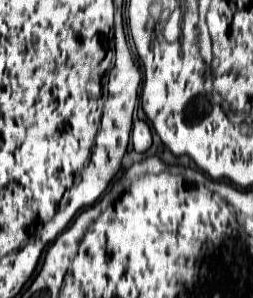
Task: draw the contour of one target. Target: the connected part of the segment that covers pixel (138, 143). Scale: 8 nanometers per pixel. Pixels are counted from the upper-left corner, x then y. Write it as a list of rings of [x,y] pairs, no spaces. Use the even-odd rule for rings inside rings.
[[[136,120],[132,128],[132,144],[136,152],[146,152],[152,146],[152,132],[144,120]]]

